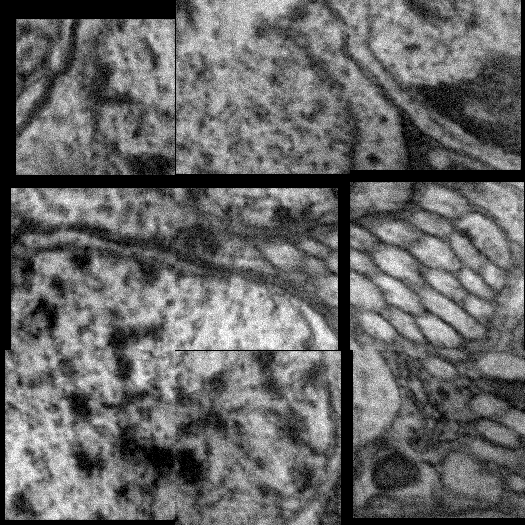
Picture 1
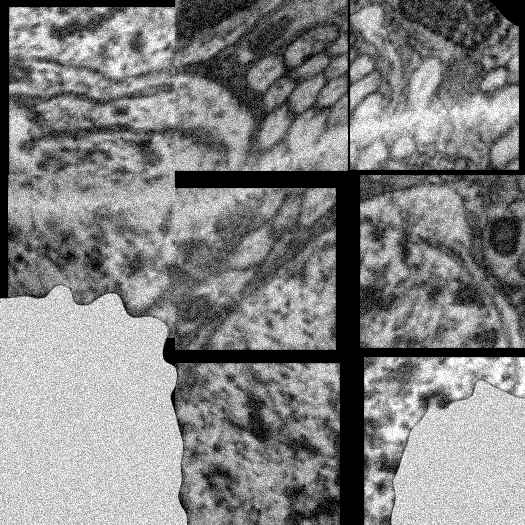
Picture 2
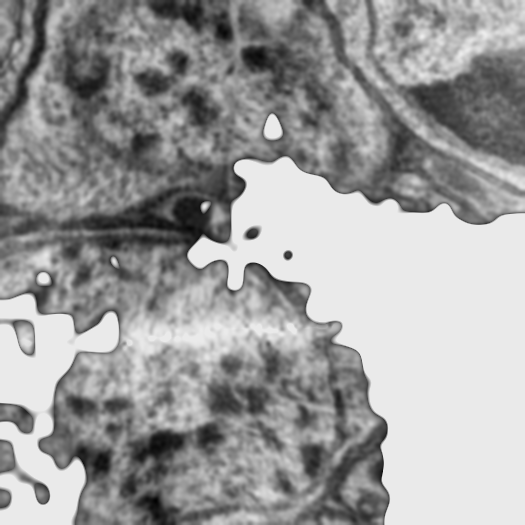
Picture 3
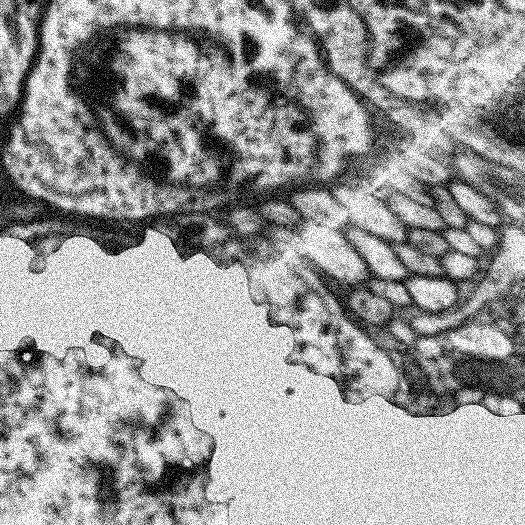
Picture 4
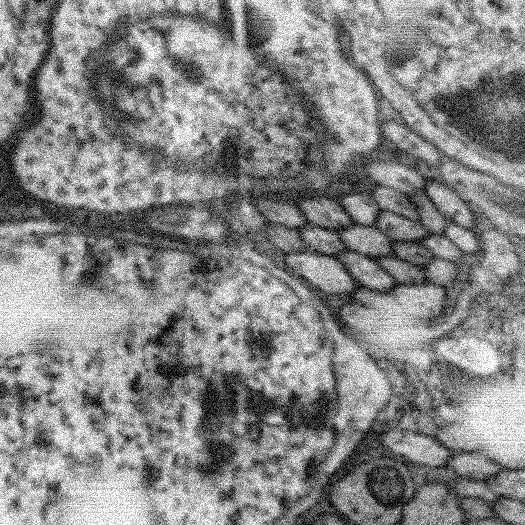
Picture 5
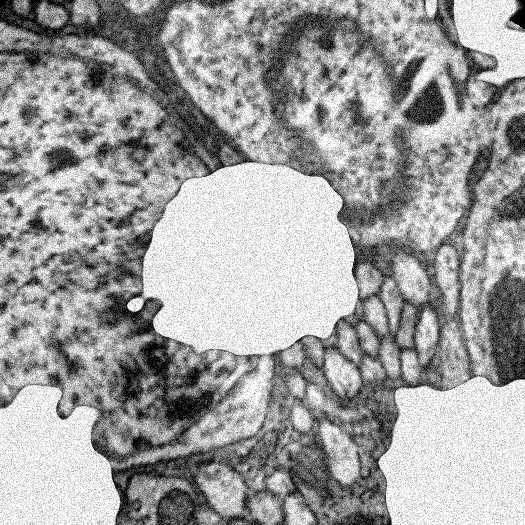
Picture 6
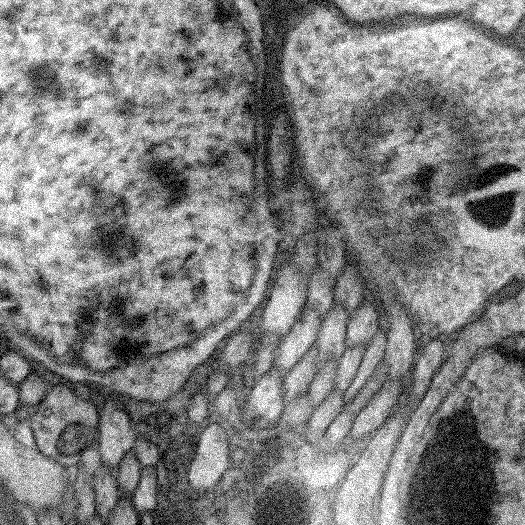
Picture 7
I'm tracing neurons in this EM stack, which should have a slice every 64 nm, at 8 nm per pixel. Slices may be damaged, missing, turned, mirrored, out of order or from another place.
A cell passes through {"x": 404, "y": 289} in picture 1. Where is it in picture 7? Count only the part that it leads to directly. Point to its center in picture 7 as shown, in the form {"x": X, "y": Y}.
{"x": 304, "y": 335}

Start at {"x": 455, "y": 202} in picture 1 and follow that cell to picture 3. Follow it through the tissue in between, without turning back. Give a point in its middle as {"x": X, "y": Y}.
{"x": 410, "y": 185}

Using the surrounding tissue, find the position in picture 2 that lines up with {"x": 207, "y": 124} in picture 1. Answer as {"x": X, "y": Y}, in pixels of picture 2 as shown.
{"x": 127, "y": 227}

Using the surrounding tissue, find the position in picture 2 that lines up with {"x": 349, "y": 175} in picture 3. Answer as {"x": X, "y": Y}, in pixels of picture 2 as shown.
{"x": 218, "y": 146}

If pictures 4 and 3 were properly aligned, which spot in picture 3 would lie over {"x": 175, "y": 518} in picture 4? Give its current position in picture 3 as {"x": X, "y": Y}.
{"x": 160, "y": 481}

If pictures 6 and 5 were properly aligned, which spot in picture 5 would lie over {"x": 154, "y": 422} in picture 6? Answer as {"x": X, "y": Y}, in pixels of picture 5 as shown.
{"x": 306, "y": 445}

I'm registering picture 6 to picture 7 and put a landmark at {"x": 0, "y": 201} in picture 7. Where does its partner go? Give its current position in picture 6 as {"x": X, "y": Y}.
{"x": 3, "y": 301}

